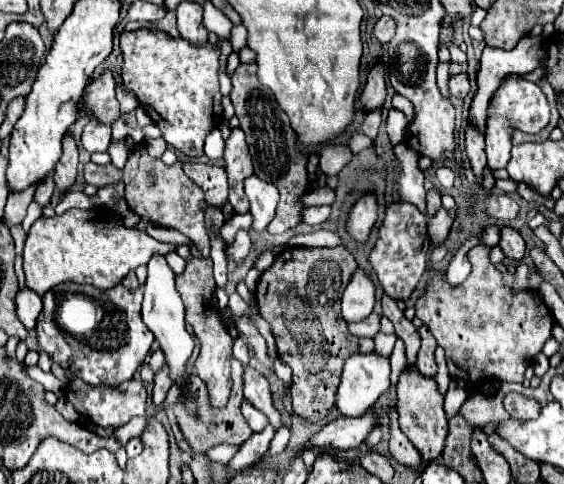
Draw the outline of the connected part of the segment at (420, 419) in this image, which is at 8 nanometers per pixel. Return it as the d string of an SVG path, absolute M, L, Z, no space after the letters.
M406 364L406 370L400 374L396 390L398 390L396 408L398 408L398 414L400 414L402 432L420 450L424 460L428 460L428 462L436 460L444 450L444 440L446 440L446 434L448 434L448 418L446 418L446 412L444 412L444 396L438 392L436 382L428 376L420 376L416 372L410 372L410 364Z

